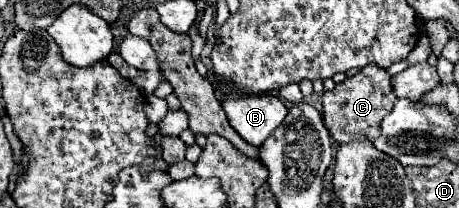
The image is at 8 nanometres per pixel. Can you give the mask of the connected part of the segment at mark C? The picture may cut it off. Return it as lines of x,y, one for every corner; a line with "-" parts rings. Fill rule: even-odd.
368,65
354,77
348,77
336,85
332,91
324,91
324,125
336,143
354,141
356,137
374,141
380,135
380,121
386,117
386,113
390,113
390,109
394,109
394,103
398,101
390,81
392,75
384,67

